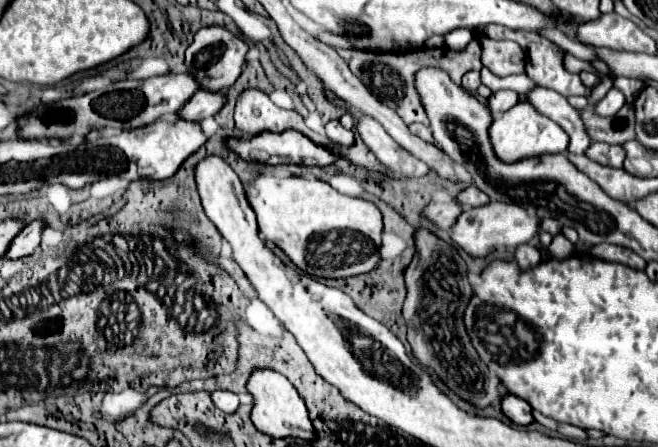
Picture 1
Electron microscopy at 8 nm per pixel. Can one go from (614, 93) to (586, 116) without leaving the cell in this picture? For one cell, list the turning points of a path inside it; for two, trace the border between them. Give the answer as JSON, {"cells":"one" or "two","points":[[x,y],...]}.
{"cells":"two","points":[[592,107],[599,116],[611,118],[611,116],[615,116],[625,106],[627,101]]}

